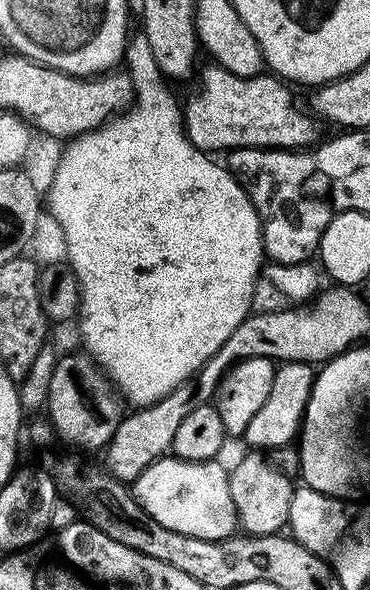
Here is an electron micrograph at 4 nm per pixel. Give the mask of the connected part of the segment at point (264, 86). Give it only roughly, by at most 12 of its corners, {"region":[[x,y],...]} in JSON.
{"region":[[209,63],[183,105],[189,141],[301,151],[318,140],[276,76]]}

